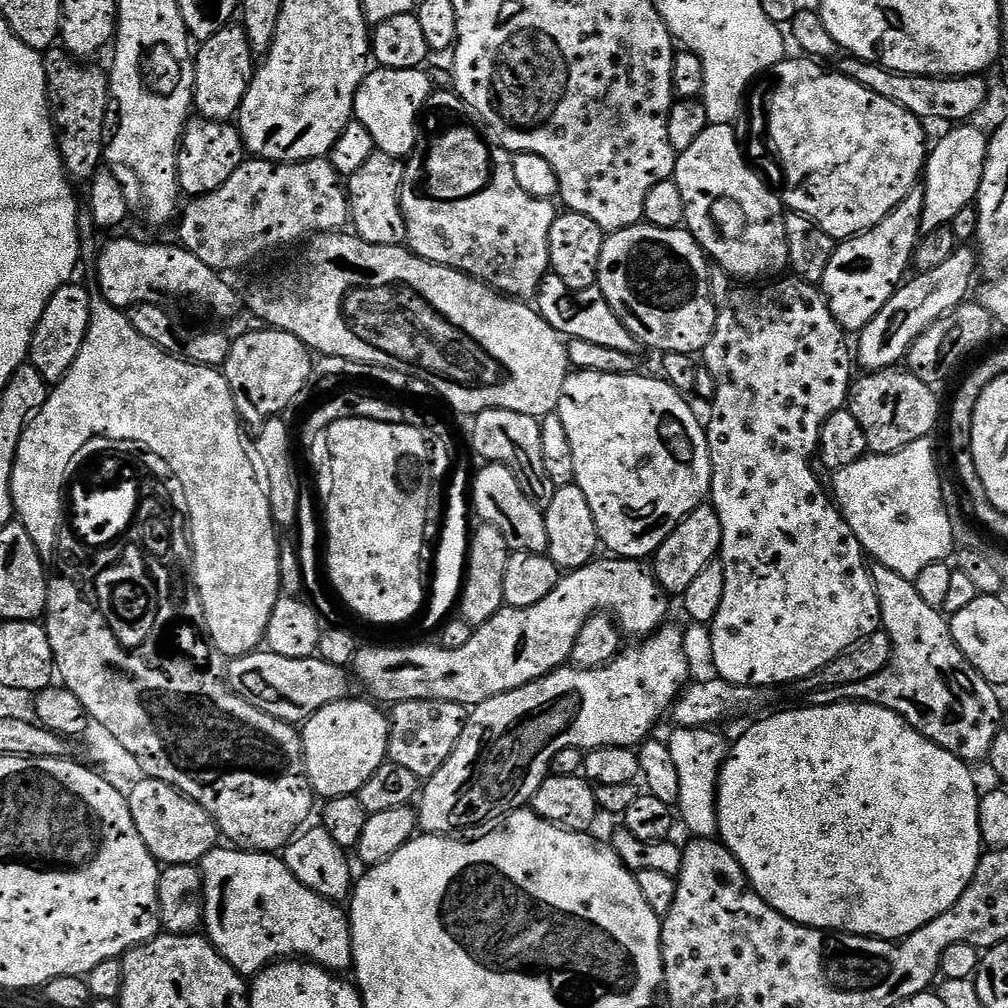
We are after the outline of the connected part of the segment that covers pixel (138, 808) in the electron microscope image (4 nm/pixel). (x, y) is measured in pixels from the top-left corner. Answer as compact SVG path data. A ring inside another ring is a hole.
M140 778L127 793L130 814L142 842L155 856L161 865L190 864L199 865L206 853L211 852L218 844L216 820L198 802L189 796L183 796L177 788L171 788L166 782L151 778Z

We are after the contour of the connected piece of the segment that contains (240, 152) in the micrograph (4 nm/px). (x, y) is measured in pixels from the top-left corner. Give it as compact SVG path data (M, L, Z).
M203 118L194 120L184 129L176 158L180 191L192 198L218 190L218 186L222 186L222 182L226 182L226 178L230 178L230 174L234 174L234 170L238 170L238 166L246 159L244 141L240 139L239 131L231 123Z

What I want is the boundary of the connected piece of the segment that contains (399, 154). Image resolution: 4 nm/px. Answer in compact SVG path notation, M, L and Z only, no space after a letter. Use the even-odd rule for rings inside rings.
M377 67L365 75L364 81L356 91L355 123L370 130L370 138L374 138L376 151L397 158L411 157L418 143L418 121L424 103L433 91L431 78L420 68L394 70Z

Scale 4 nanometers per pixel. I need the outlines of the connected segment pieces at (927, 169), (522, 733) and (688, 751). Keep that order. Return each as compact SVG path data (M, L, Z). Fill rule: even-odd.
M952 126L948 133L935 145L931 145L922 173L924 205L920 218L921 233L935 232L938 228L951 225L952 219L975 201L982 170L988 153L989 137L980 128ZM924 184L924 185L923 185Z
M661 626L652 633L651 636L641 639L637 648L625 647L609 664L603 664L600 668L578 668L575 666L565 666L556 668L552 672L546 673L542 678L530 682L526 686L518 686L509 692L503 692L497 696L492 696L488 700L475 705L467 713L464 721L464 729L450 754L446 758L444 765L440 767L433 776L427 777L422 791L418 796L418 824L425 833L428 834L456 834L459 828L468 828L471 824L480 824L483 820L488 820L491 816L499 817L501 814L507 814L513 810L519 810L529 803L532 795L538 790L538 786L544 781L545 776L549 775L550 765L562 750L567 748L578 748L581 750L591 750L593 748L631 748L637 746L649 739L652 727L660 720L660 715L667 713L675 704L677 696L680 695L685 687L688 676L688 660L684 657L684 636L676 628Z
M711 727L676 728L666 743L674 770L678 772L678 812L684 816L696 816L688 824L691 835L696 838L712 838L716 830L716 781L720 777L720 768L724 765L726 743Z

